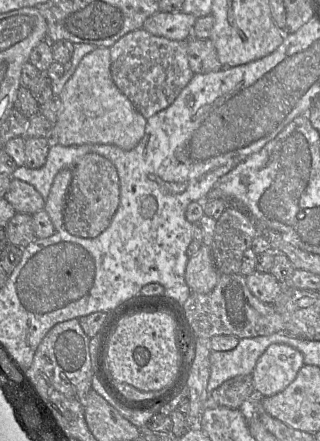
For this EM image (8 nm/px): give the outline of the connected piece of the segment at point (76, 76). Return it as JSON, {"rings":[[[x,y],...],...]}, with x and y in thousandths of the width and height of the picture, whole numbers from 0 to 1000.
{"rings":[[[303,107],[253,134],[184,220],[194,247],[166,288],[184,327],[197,331],[353,327],[384,340],[409,340],[453,304],[459,270],[425,249],[350,179],[338,107]]]}

